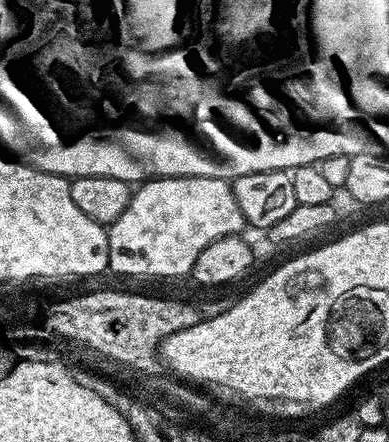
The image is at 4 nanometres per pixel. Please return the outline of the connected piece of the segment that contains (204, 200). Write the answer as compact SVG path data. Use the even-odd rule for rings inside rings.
M156 176L148 178L138 185L132 191L129 206L125 206L125 210L121 210L121 218L117 218L107 228L107 237L109 238L109 262L108 269L119 276L184 276L190 273L193 262L197 262L197 254L201 254L201 250L205 250L205 246L209 246L209 242L217 242L217 238L225 238L226 236L238 236L245 228L245 221L241 214L241 206L237 206L237 198L233 198L233 190L230 183L226 180L218 180L217 178L201 178L200 176Z

